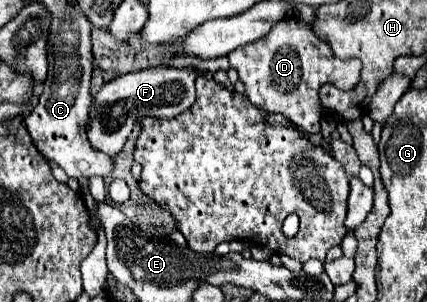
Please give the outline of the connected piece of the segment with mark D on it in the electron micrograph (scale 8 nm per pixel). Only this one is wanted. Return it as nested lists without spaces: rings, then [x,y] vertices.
[[[295,16],[275,22],[265,38],[233,50],[227,58],[237,70],[239,80],[245,84],[245,94],[253,106],[265,112],[281,112],[309,134],[319,132],[319,120],[323,114],[319,88],[330,83],[341,90],[351,90],[357,85],[361,70],[357,60],[339,60],[331,46],[313,32],[311,24]]]

